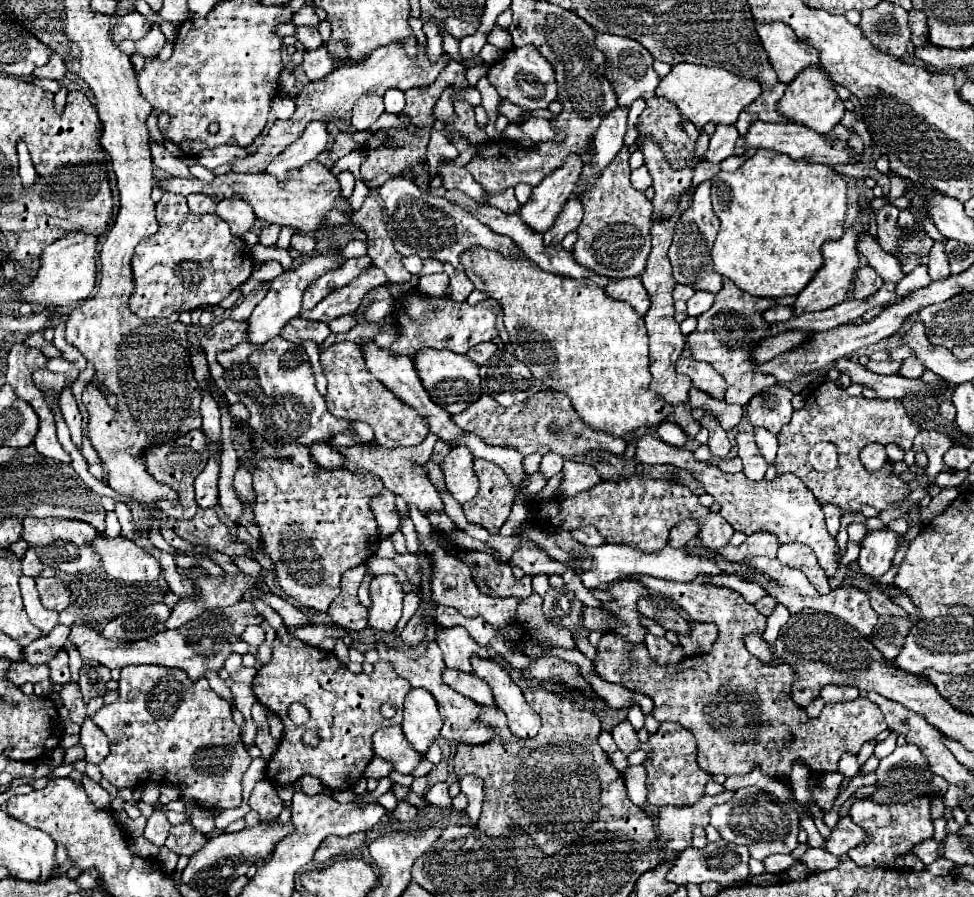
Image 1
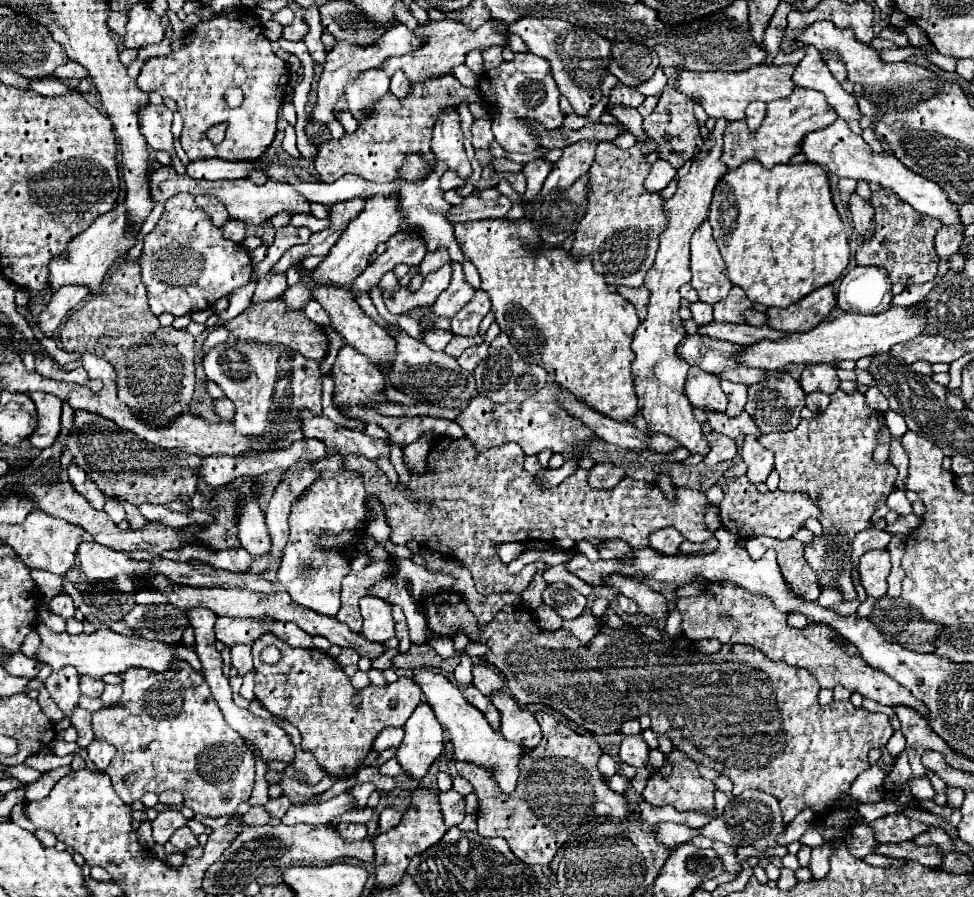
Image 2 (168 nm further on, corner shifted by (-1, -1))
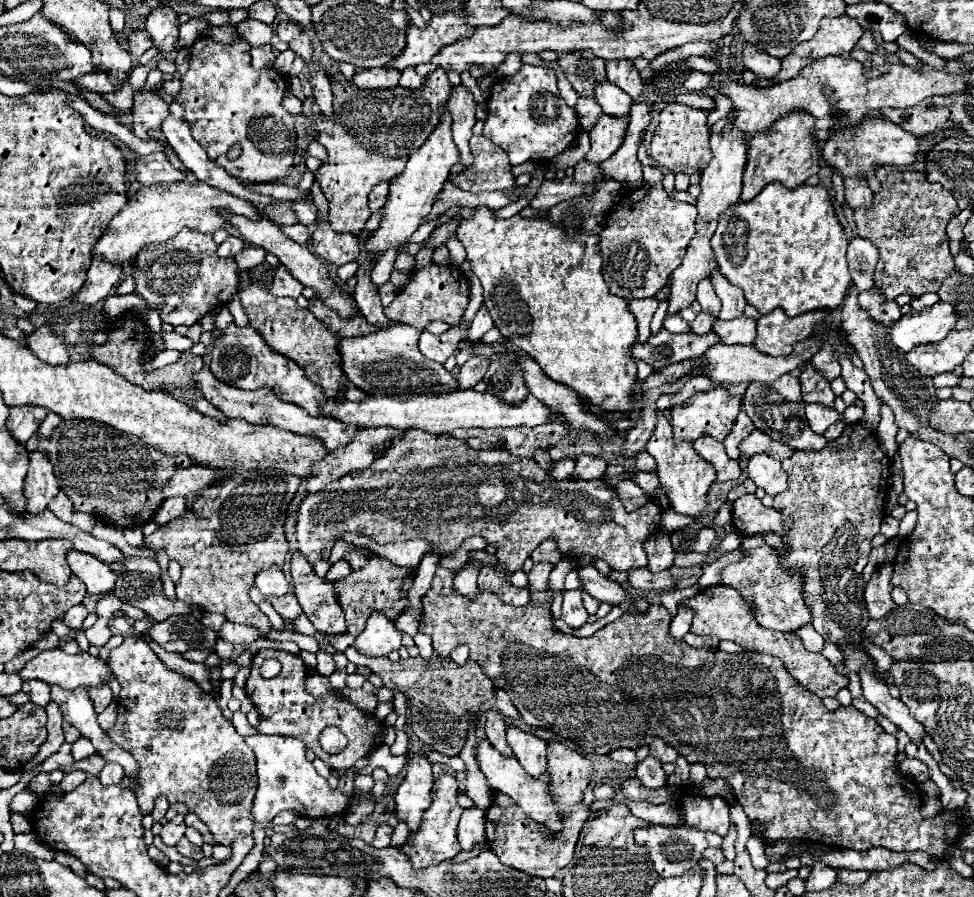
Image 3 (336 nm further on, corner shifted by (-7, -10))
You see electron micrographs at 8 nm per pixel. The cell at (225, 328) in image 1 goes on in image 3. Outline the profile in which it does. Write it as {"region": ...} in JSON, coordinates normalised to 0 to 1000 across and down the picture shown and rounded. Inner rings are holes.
{"region":[[[258,317],[256,321],[245,326],[247,339],[256,352],[256,361],[268,370],[268,375],[274,379],[274,384],[299,399],[307,410],[311,410],[313,419],[321,426],[328,428],[334,437],[336,444],[344,444],[348,430],[354,426],[352,412],[350,412],[350,397],[346,392],[346,379],[336,366],[332,366],[332,359],[323,357],[317,346],[311,346],[305,341],[301,332],[286,332],[268,321],[266,317]]]}

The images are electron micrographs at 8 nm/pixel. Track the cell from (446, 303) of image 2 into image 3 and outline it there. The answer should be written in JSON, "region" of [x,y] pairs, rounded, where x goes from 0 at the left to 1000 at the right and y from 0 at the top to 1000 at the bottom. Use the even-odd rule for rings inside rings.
{"region":[[[473,361],[463,363],[461,370],[453,372],[453,375],[445,375],[440,370],[432,370],[430,377],[430,390],[438,401],[445,404],[457,404],[469,388],[469,384],[479,377],[479,366],[475,366]]]}

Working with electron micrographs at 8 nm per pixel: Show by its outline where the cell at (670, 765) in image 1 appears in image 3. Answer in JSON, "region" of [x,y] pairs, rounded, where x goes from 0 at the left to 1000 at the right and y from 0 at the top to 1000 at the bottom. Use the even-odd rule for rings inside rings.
{"region":[[[703,887],[699,894],[703,916],[709,923],[718,925],[730,925],[738,932],[744,932],[748,928],[748,896],[738,890],[724,890],[724,887]]]}

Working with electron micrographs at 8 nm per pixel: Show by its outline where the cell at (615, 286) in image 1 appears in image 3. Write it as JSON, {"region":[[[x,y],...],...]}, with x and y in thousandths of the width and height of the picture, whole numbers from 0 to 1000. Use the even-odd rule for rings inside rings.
{"region":[[[672,332],[648,334],[648,337],[646,337],[646,346],[648,346],[648,350],[650,350],[652,357],[654,357],[654,379],[656,379],[656,381],[662,381],[662,379],[668,375],[666,361],[668,361],[668,355],[670,355],[675,341],[677,341],[677,337],[675,337]]]}

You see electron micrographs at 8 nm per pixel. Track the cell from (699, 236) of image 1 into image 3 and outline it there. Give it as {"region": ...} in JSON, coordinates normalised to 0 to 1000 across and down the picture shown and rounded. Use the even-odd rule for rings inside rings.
{"region":[[[734,301],[734,303],[730,305],[730,312],[732,312],[734,326],[736,326],[736,330],[740,332],[740,339],[742,339],[742,341],[740,341],[740,348],[738,348],[738,355],[742,355],[742,357],[753,357],[753,355],[763,352],[763,343],[765,343],[765,339],[767,339],[763,326],[761,326],[757,319],[748,317],[748,312],[742,310],[738,301]]]}

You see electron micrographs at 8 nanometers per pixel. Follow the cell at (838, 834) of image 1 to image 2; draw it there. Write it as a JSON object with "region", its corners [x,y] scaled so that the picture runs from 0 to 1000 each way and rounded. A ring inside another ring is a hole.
{"region":[[[845,940],[841,944],[835,944],[835,953],[833,953],[833,962],[831,969],[835,973],[835,980],[843,980],[851,973],[851,955],[853,951],[857,951],[855,940]]]}

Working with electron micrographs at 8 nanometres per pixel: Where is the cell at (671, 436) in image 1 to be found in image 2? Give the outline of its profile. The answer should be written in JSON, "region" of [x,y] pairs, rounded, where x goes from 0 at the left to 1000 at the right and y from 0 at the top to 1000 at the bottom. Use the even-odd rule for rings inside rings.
{"region":[[[672,483],[672,485],[668,485],[668,494],[666,494],[666,498],[670,498],[672,505],[689,505],[689,503],[697,501],[699,496],[695,496],[693,489],[687,487],[687,485]]]}

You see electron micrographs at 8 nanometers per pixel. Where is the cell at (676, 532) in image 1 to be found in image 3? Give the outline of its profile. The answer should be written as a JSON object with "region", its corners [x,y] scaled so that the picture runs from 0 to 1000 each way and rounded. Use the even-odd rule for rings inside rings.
{"region":[[[672,593],[668,595],[662,606],[660,606],[664,622],[666,622],[666,638],[677,638],[677,635],[685,635],[691,631],[691,622],[693,622],[693,613],[689,609],[689,602],[685,595]]]}

